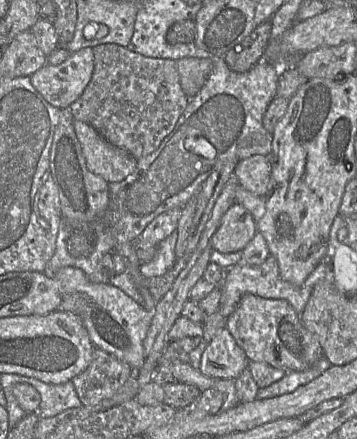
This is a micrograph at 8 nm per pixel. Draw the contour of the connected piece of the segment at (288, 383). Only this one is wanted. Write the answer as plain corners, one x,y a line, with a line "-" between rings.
320,358
313,366
304,371
288,372
283,378
272,383
271,385
260,388
257,392
256,399
269,399
295,391
298,387
309,383
328,368
332,364
327,358

